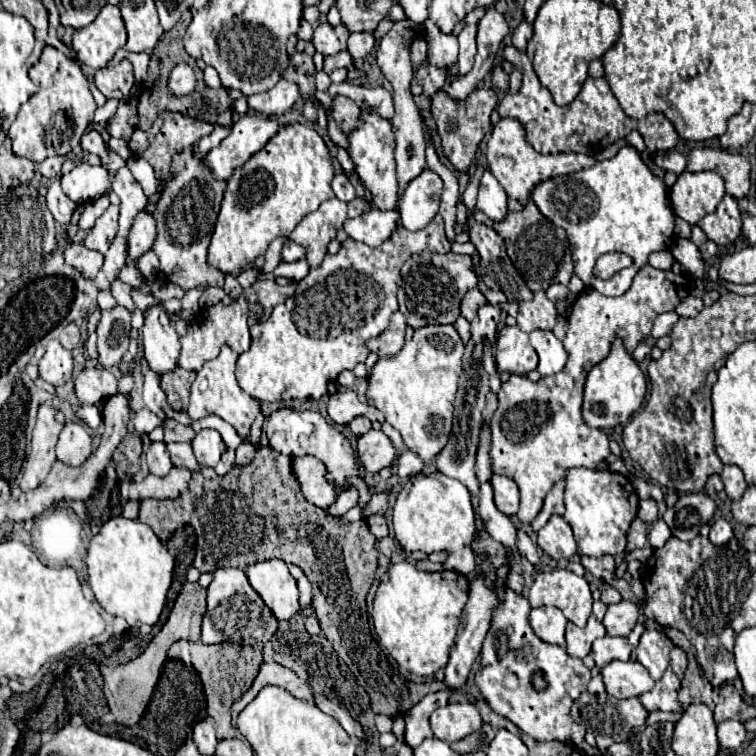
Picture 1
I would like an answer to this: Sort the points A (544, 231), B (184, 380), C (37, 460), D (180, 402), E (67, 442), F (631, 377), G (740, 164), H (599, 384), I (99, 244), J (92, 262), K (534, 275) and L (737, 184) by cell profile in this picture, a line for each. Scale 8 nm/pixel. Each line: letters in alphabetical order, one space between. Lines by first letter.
A K
B D
C
E
F H
G L
I
J

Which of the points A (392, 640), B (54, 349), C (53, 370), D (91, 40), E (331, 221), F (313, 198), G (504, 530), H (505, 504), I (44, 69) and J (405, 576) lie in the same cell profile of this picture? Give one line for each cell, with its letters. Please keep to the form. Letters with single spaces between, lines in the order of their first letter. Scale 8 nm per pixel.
A J
B C
D
E
F
G
H
I

